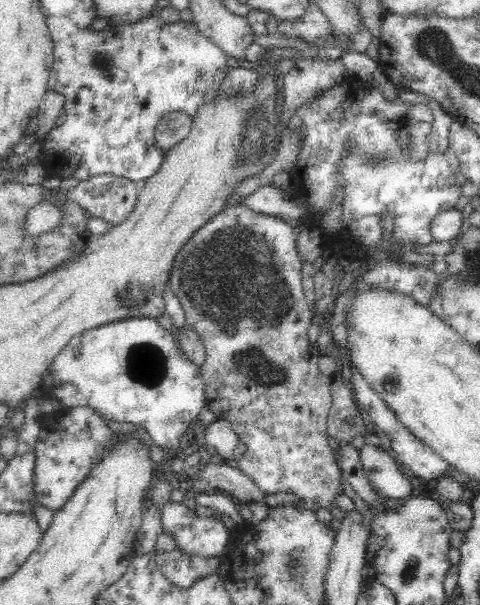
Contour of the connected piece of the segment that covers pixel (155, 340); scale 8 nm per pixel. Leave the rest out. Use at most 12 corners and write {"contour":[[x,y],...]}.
{"contour":[[174,331],[81,332],[41,396],[140,424],[167,461],[206,405]]}

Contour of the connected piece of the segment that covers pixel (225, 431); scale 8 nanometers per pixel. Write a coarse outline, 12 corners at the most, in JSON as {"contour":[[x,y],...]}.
{"contour":[[216,419],[197,440],[215,448],[219,462],[233,463],[239,438]]}

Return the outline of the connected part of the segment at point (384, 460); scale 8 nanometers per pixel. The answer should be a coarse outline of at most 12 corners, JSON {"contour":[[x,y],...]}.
{"contour":[[365,444],[363,471],[378,496],[405,499],[411,479],[391,452]]}

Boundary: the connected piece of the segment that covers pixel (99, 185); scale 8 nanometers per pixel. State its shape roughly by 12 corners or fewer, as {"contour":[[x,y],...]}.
{"contour":[[96,175],[66,198],[117,225],[134,210],[139,184]]}

